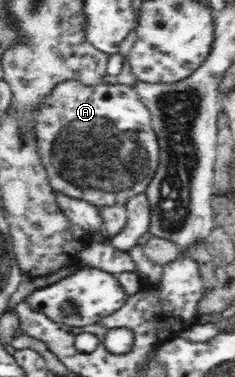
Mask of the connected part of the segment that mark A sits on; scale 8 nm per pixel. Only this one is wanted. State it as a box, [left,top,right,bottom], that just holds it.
[34,80,160,208]

